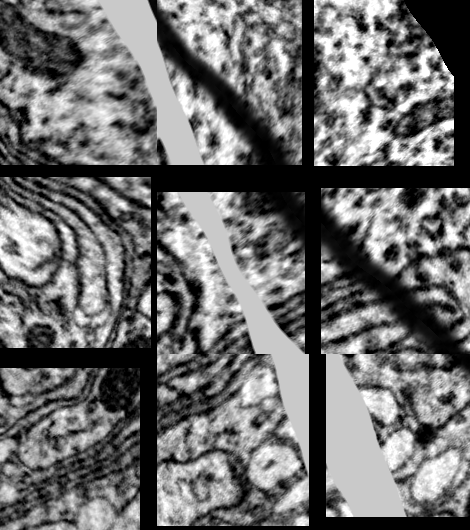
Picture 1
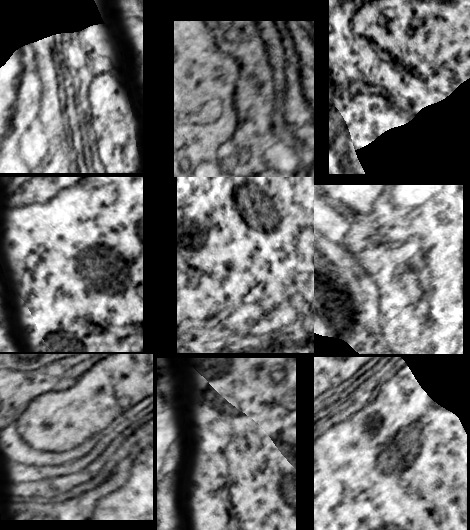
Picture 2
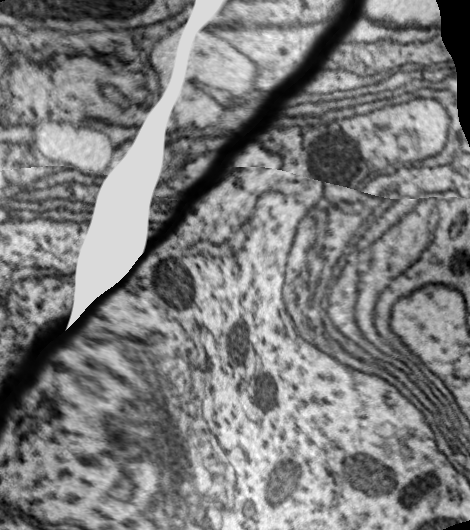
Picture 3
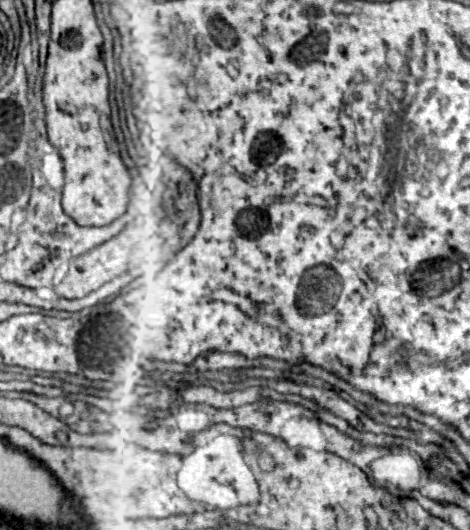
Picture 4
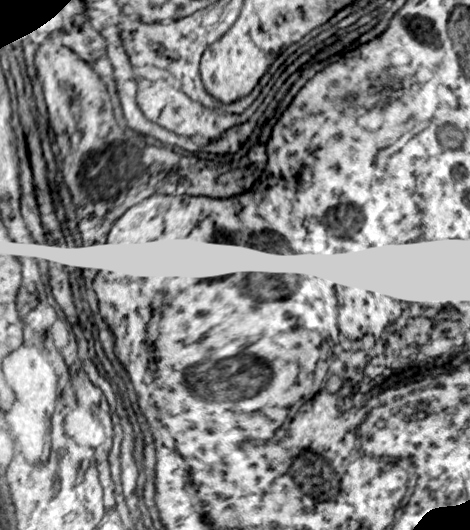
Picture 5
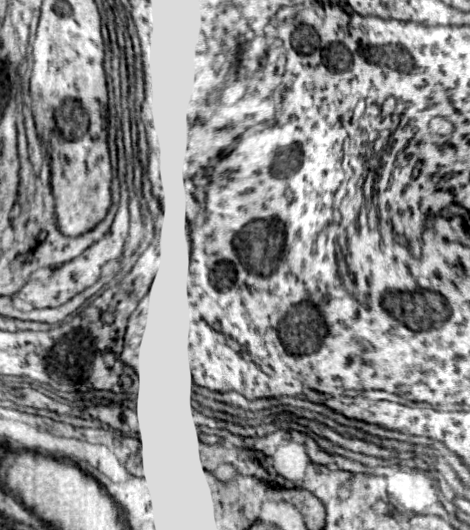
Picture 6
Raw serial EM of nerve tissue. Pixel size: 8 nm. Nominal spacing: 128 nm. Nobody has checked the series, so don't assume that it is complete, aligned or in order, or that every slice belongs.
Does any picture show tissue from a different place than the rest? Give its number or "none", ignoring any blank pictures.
none

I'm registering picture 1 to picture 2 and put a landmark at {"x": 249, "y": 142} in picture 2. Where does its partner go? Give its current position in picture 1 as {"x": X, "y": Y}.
{"x": 232, "y": 435}

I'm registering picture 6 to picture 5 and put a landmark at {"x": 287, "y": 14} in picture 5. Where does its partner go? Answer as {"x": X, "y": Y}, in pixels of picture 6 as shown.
{"x": 78, "y": 77}

